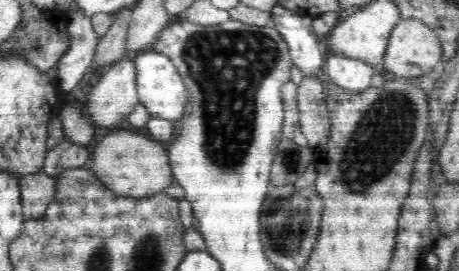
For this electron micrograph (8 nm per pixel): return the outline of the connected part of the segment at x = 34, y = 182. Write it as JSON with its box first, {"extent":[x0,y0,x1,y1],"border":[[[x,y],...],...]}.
{"extent":[18,171,56,219],"border":[[[44,171],[18,178],[22,199],[22,214],[27,219],[39,219],[54,200],[56,180]]]}

